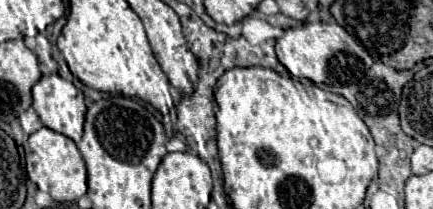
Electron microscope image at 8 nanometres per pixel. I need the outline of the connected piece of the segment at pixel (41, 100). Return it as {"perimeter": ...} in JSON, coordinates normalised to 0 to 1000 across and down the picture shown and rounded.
{"perimeter":[[[136,354],[95,364],[76,411],[76,517],[109,612],[159,651],[169,679],[187,670],[201,517],[192,440],[169,392]]]}

